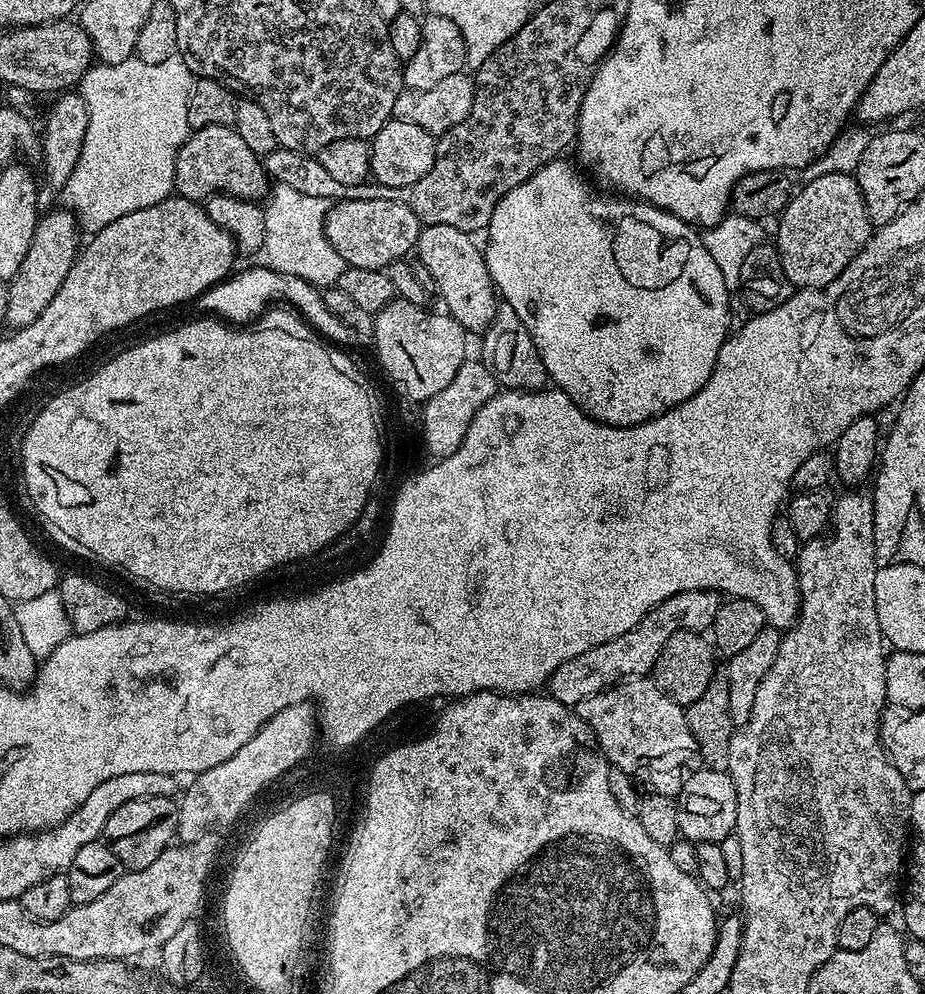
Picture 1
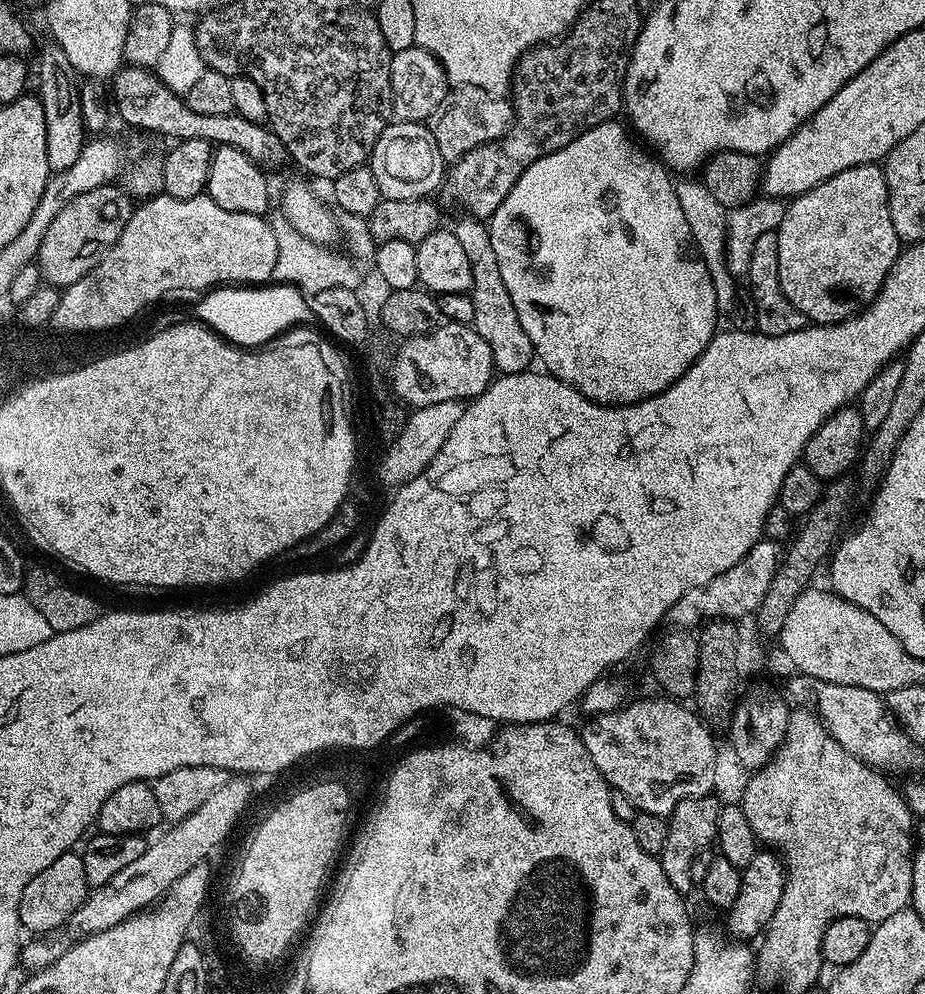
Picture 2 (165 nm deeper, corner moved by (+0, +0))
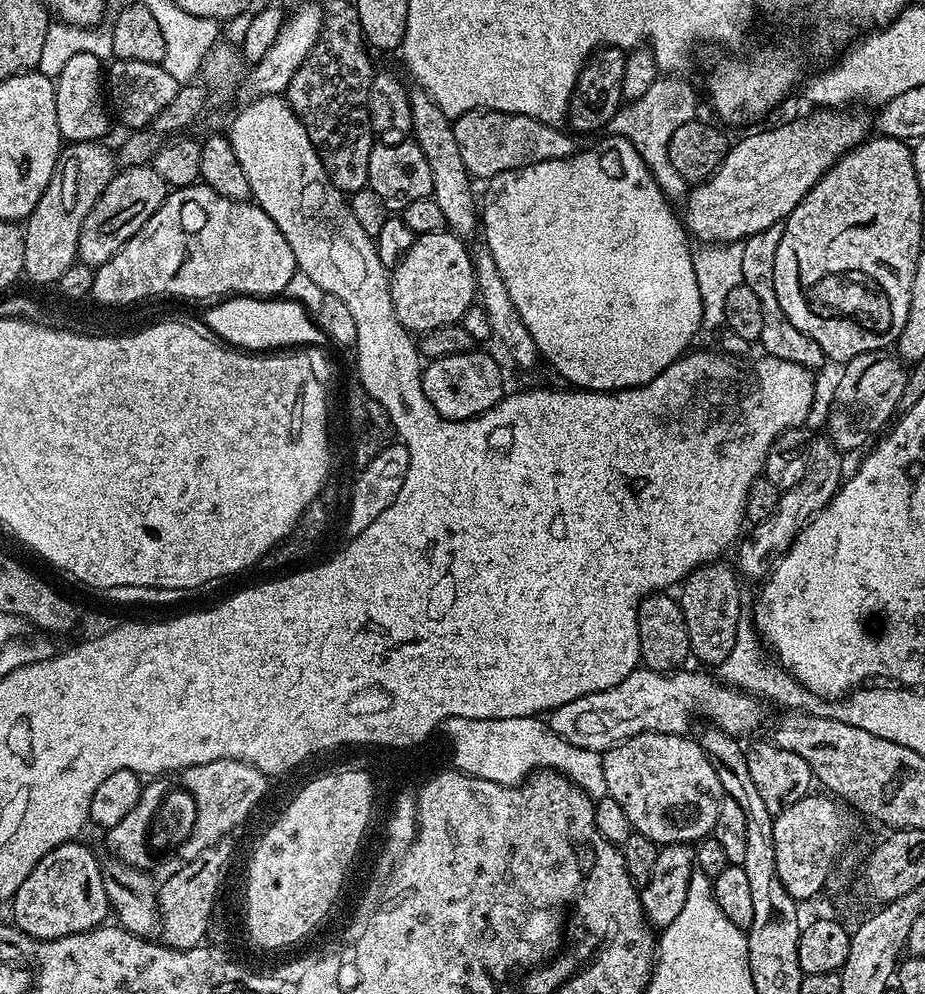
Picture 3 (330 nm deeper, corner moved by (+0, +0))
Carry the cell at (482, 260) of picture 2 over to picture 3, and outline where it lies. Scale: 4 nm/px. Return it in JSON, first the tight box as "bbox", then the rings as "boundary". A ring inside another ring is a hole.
{"bbox":[410,90,478,238],"boundary":[[[416,90],[411,93],[410,103],[412,106],[411,135],[414,142],[426,154],[426,162],[430,162],[430,178],[432,179],[432,199],[438,202],[442,209],[445,225],[461,238],[468,238],[472,231],[478,228],[478,200],[472,197],[473,177],[469,176],[466,170],[466,162],[462,162],[462,153],[458,151],[458,142],[454,142],[452,120],[441,110],[431,96],[423,90]]]}

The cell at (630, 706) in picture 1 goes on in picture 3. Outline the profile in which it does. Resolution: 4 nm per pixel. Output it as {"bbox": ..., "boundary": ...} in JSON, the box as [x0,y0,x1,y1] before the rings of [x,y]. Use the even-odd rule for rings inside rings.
{"bbox":[603,732,725,846],"boundary":[[[640,732],[637,736],[631,736],[628,740],[622,741],[621,744],[615,744],[613,748],[609,748],[603,753],[604,773],[606,774],[606,786],[608,787],[608,795],[614,798],[614,802],[618,802],[618,806],[622,806],[622,810],[626,810],[626,818],[630,818],[633,829],[641,832],[646,838],[650,838],[657,846],[665,844],[686,844],[689,842],[699,842],[706,836],[715,833],[716,823],[718,822],[718,806],[725,794],[722,786],[718,782],[718,774],[714,770],[714,766],[710,762],[710,758],[704,753],[704,748],[699,739],[693,738],[691,735],[681,734],[679,732]]]}

